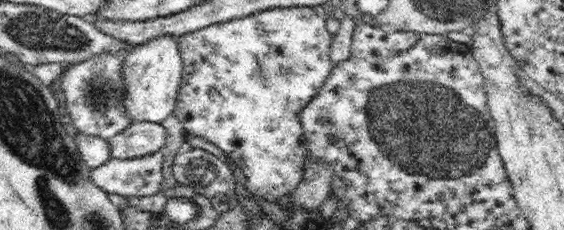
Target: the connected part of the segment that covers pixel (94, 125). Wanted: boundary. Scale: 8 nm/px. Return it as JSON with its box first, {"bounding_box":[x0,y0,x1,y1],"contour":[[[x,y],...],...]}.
{"bounding_box":[61,54,129,141],"contour":[[[102,54],[63,72],[61,86],[65,92],[67,112],[80,131],[108,141],[128,126],[129,120],[120,114],[120,68],[124,58]]]}

